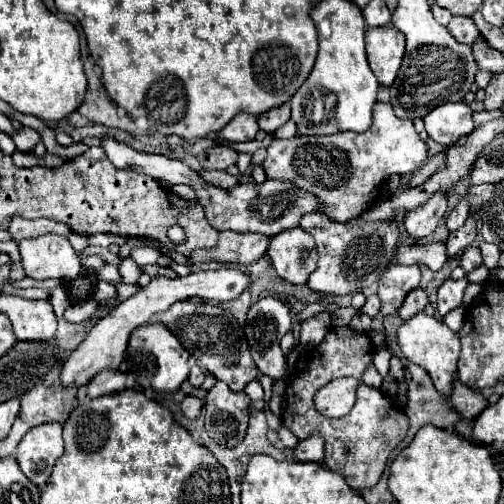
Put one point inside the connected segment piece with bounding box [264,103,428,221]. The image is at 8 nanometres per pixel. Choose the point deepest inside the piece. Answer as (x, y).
(346, 170)

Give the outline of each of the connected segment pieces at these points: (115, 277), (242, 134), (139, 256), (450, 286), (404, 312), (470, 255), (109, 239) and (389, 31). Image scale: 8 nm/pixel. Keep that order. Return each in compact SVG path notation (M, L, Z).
M106 264L102 269L100 269L97 272L97 278L114 285L117 282L122 281L122 278L118 271L118 267L111 264Z
M238 113L224 129L222 137L228 143L240 143L240 141L252 141L258 133L258 117L250 113Z
M134 249L132 251L132 255L130 255L138 265L152 265L154 261L156 261L156 257L158 257L158 253L154 253L152 249Z
M448 279L440 285L438 289L438 315L444 317L446 313L450 313L452 309L456 309L458 305L462 305L462 295L464 295L464 289L468 285L468 279Z
M416 287L416 289L412 289L412 291L406 295L406 299L404 299L402 307L398 309L398 313L400 313L402 319L410 319L410 317L414 317L416 313L420 313L426 303L428 303L426 291L420 289L420 287Z
M468 247L460 257L458 257L458 265L466 271L466 273L470 273L474 267L478 267L482 263L482 257L480 257L480 251L478 251L478 247Z
M96 234L88 237L88 243L90 246L108 247L111 244L117 244L119 246L126 244L128 237L122 237L120 235L112 234Z
M368 27L366 29L366 53L368 63L378 77L380 85L390 87L404 55L404 35L392 27Z

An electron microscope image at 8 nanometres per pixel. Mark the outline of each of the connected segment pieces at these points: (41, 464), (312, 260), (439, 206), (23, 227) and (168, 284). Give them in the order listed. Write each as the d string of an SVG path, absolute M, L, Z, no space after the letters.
M46 423L30 429L18 449L16 461L22 473L40 489L46 485L54 461L64 453L64 439L62 439L62 425L60 423Z
M294 227L270 237L268 257L282 279L302 285L316 269L318 249L314 237L306 229Z
M438 189L422 207L404 215L404 229L414 239L428 237L446 213L446 191Z
M12 217L8 225L8 233L12 235L14 241L22 241L28 237L40 237L46 233L56 233L56 235L68 235L70 227L66 223L58 223L52 219L22 219L22 217Z
M218 269L218 271L198 271L198 273L190 273L188 277L178 277L178 279L168 279L164 275L152 277L150 285L144 287L140 293L136 293L132 299L118 303L104 319L100 319L92 331L88 333L88 337L68 355L68 359L62 365L62 373L60 373L60 381L62 387L82 387L86 385L98 371L104 369L118 369L118 365L122 363L126 345L128 345L128 337L130 333L140 327L146 325L148 319L154 313L162 313L166 311L172 303L176 301L184 301L190 297L198 297L202 301L232 301L236 297L240 297L246 289L250 289L252 285L252 275L242 273L238 269Z

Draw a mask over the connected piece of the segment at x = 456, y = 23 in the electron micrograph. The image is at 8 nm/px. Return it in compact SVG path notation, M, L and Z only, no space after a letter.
M452 17L448 23L448 31L460 41L460 43L472 43L480 31L476 29L472 17Z

